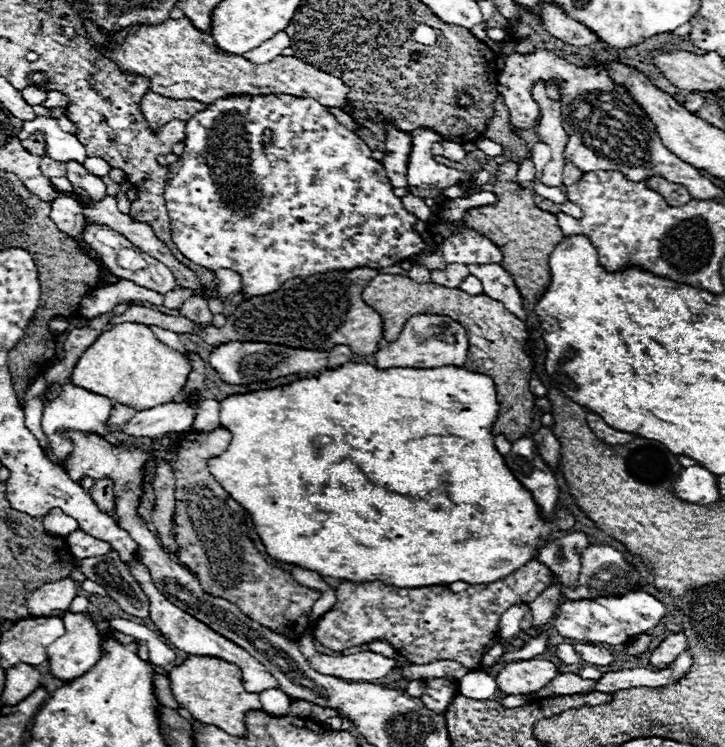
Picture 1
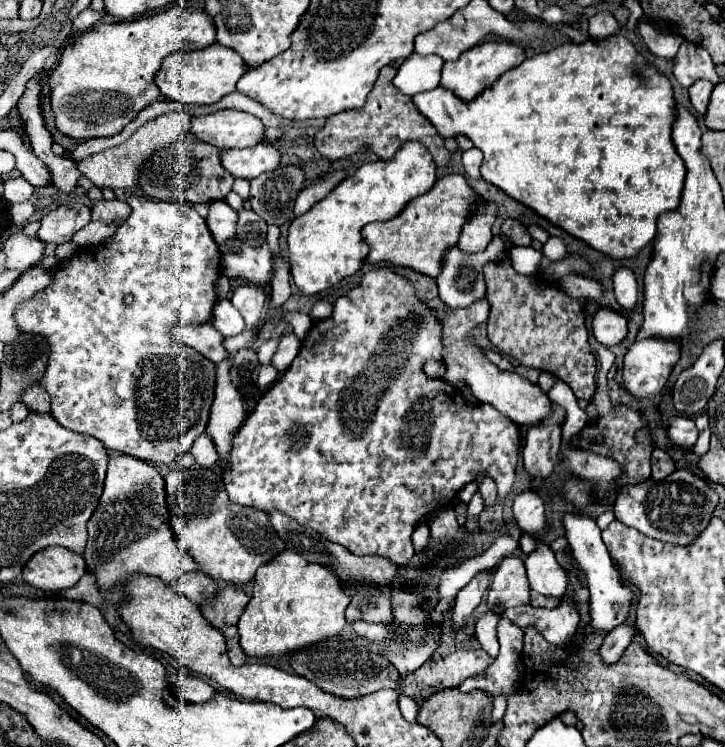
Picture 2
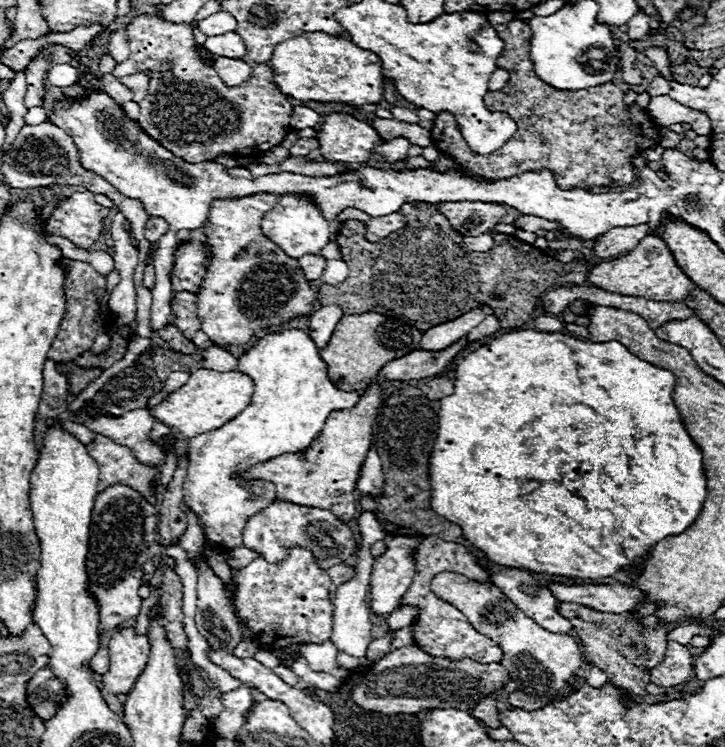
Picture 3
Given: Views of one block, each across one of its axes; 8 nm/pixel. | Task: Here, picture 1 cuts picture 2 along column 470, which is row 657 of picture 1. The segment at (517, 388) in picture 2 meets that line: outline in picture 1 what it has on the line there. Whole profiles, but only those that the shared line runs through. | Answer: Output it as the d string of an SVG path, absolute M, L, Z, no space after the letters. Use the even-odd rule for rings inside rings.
M312 632L304 634L298 640L300 652L304 654L306 662L322 674L344 678L344 680L362 680L362 682L372 682L376 678L386 676L390 670L396 668L396 660L388 658L384 654L376 652L358 652L352 656L326 656L320 654L314 646L314 636Z

